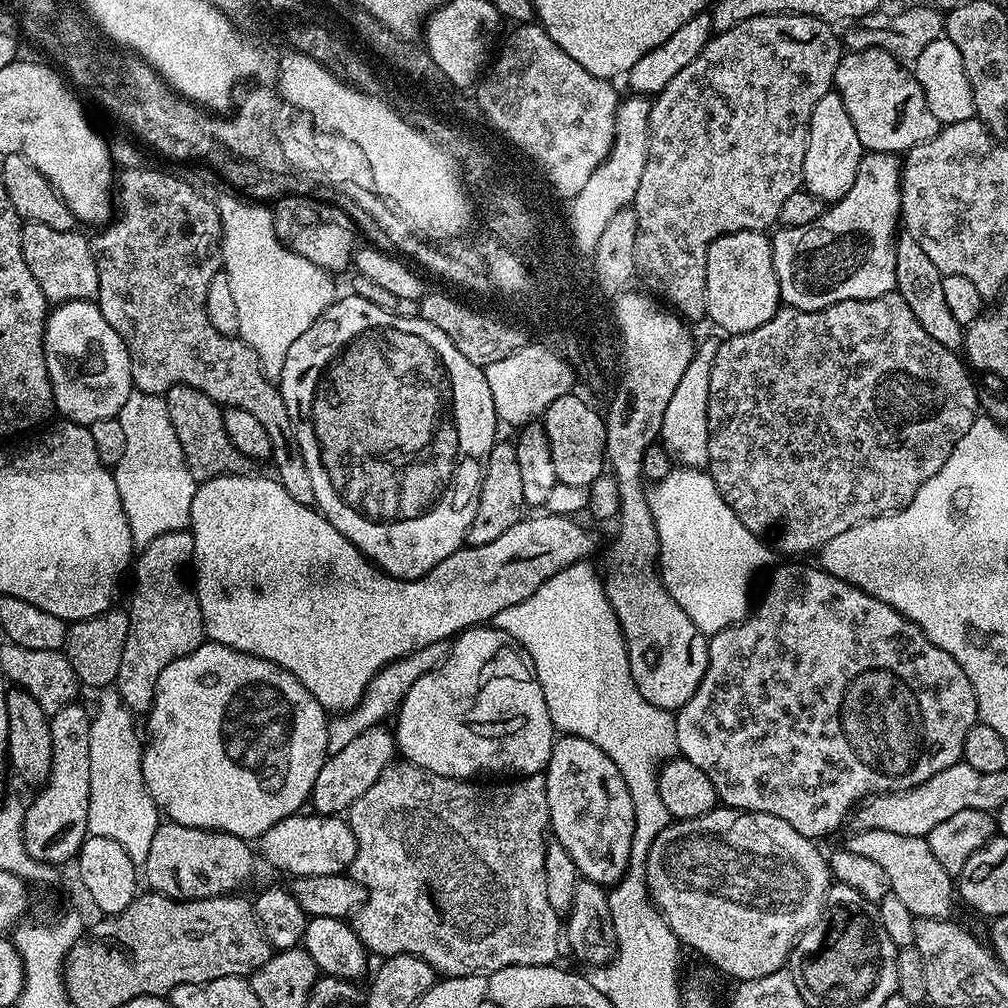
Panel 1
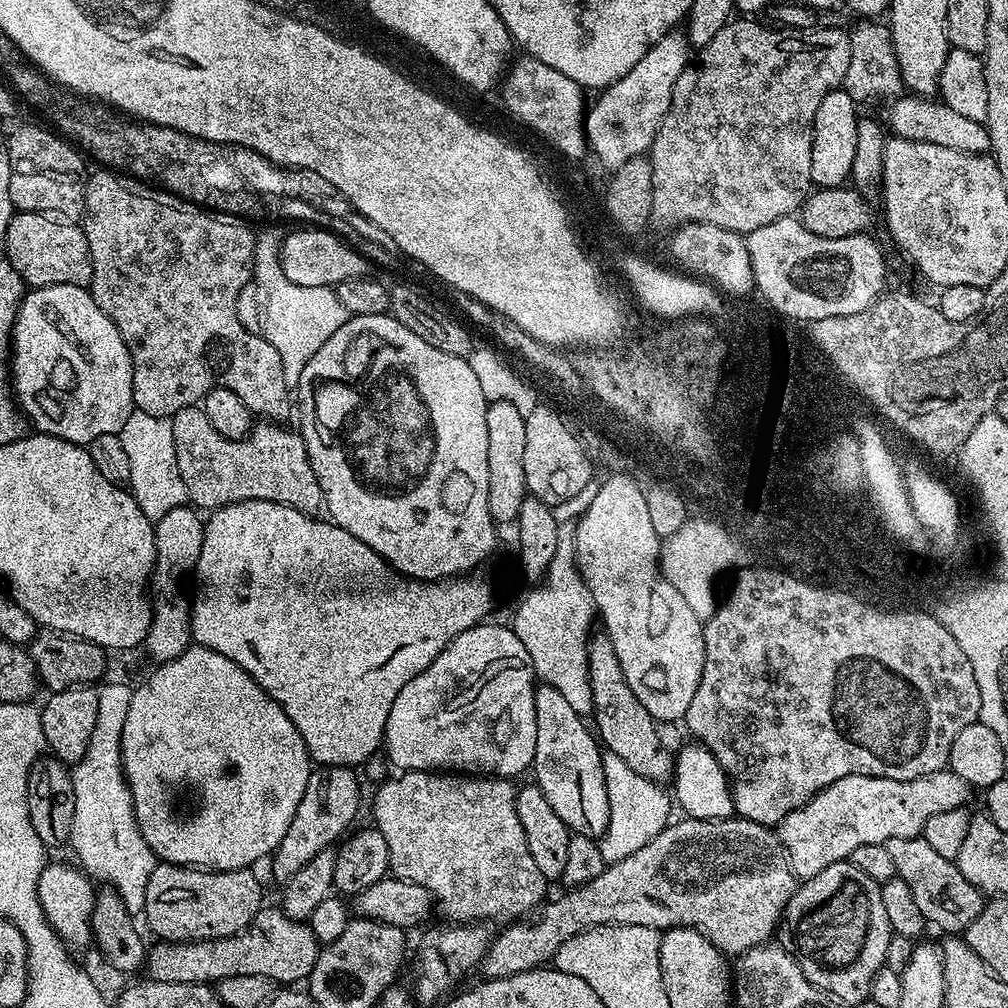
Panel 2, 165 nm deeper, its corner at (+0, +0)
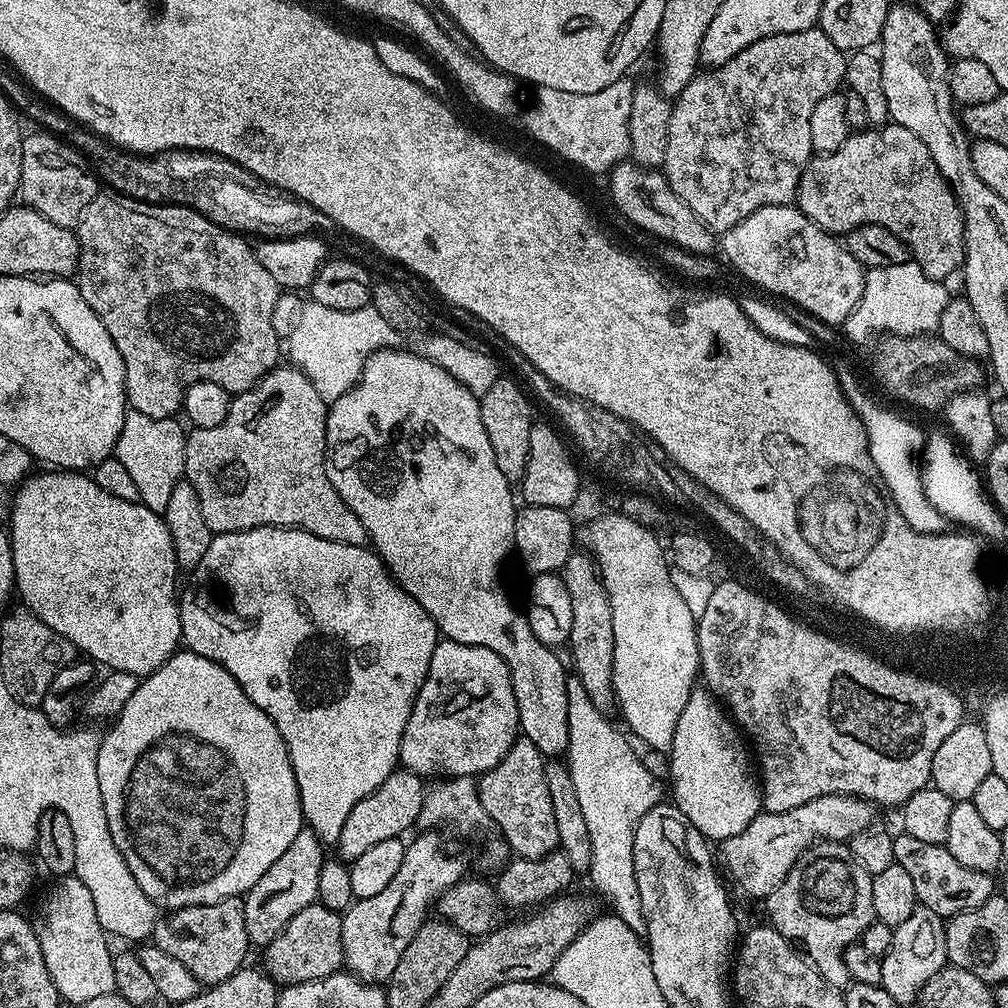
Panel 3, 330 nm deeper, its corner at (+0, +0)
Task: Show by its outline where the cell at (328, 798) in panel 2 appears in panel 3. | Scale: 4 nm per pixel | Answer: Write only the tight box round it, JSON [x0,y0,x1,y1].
[244,830,326,946]

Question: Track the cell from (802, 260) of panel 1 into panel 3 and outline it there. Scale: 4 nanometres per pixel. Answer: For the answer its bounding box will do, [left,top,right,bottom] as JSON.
[722,204,864,326]

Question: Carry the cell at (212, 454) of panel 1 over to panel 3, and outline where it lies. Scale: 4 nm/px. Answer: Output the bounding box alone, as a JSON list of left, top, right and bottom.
[183,366,369,546]

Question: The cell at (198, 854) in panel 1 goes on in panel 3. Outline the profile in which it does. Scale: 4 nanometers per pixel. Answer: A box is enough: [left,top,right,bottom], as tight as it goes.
[150,896,250,985]

